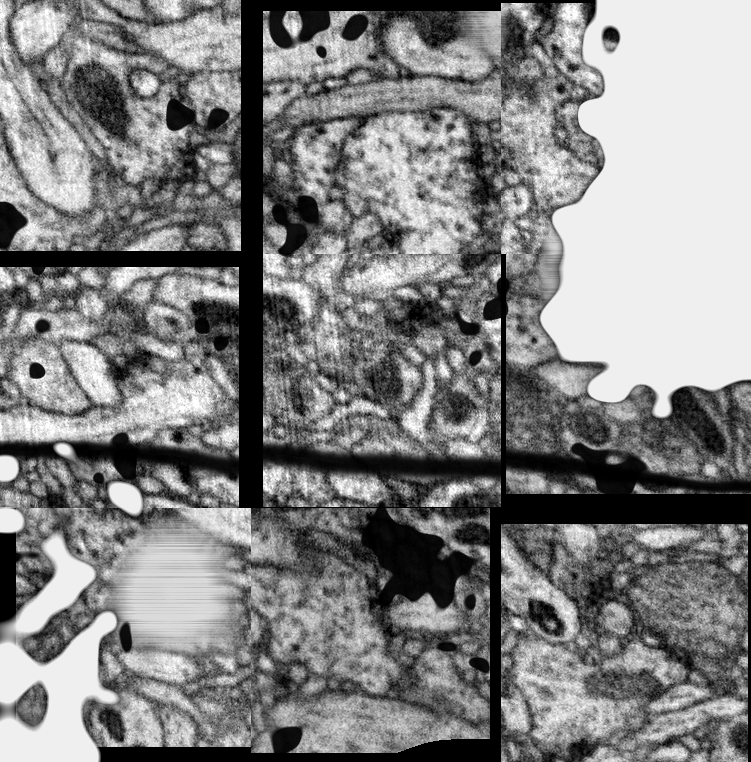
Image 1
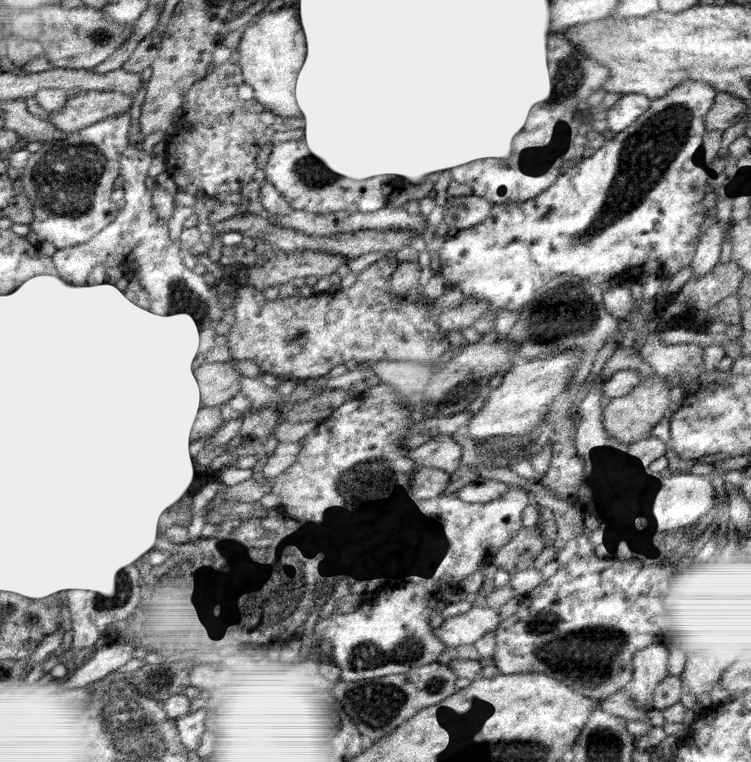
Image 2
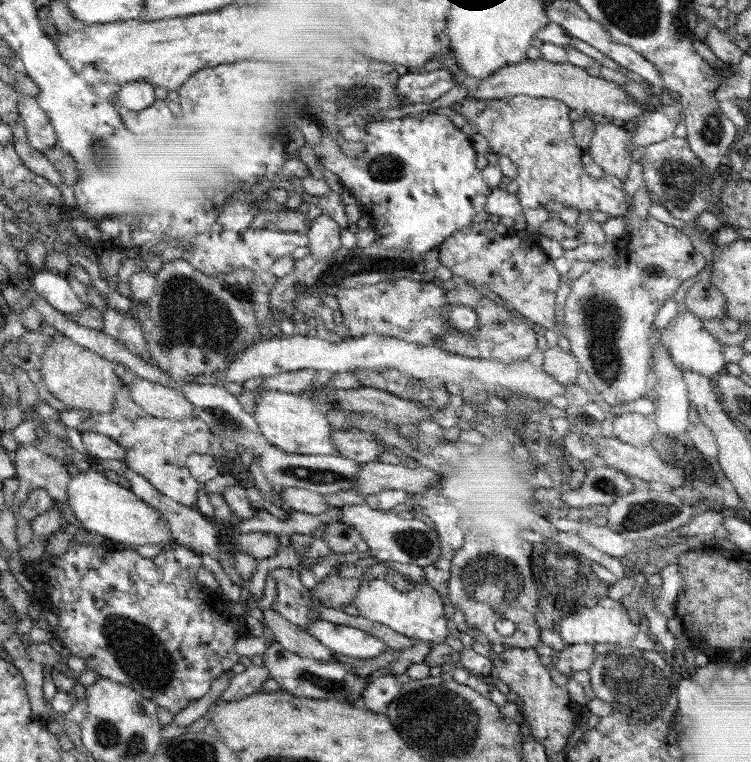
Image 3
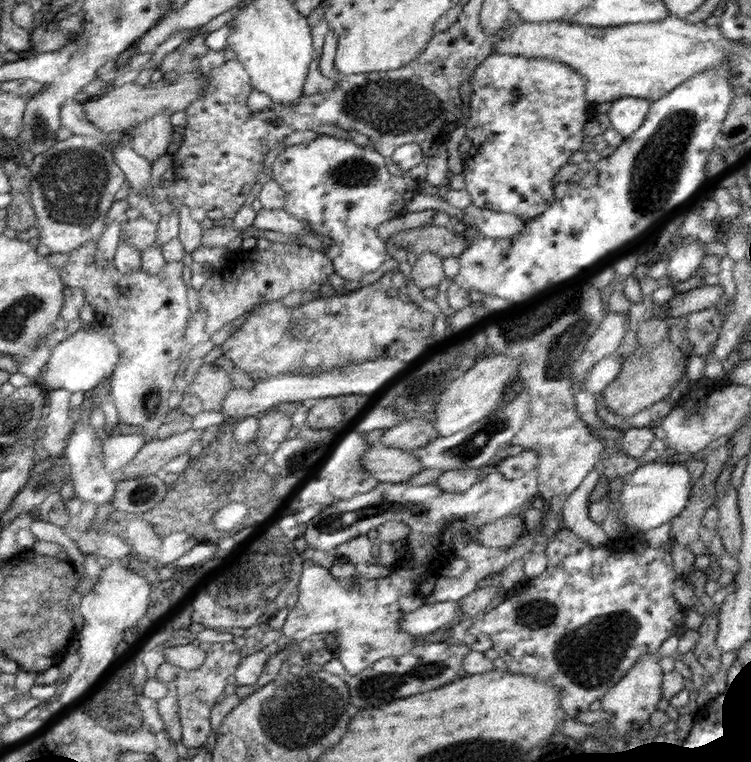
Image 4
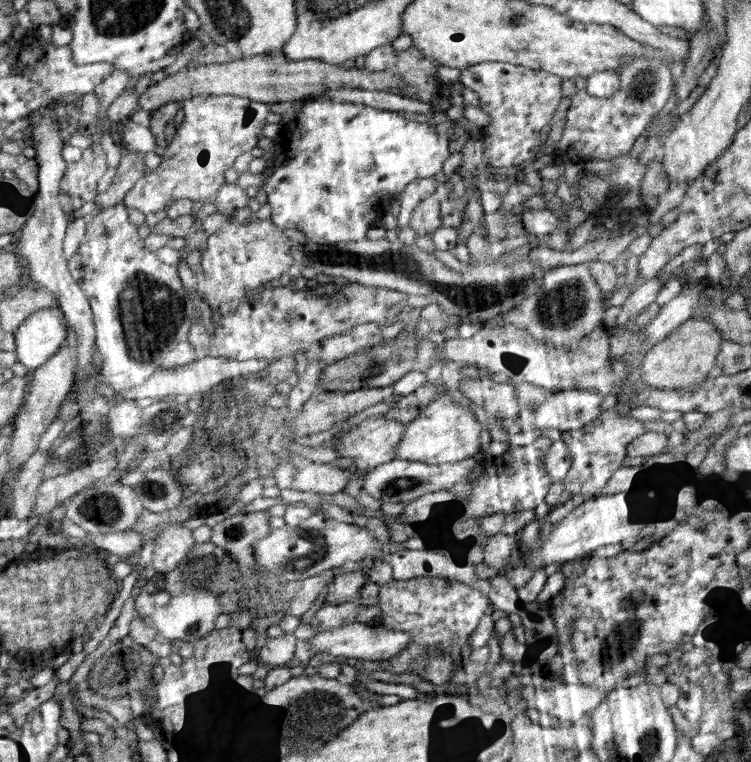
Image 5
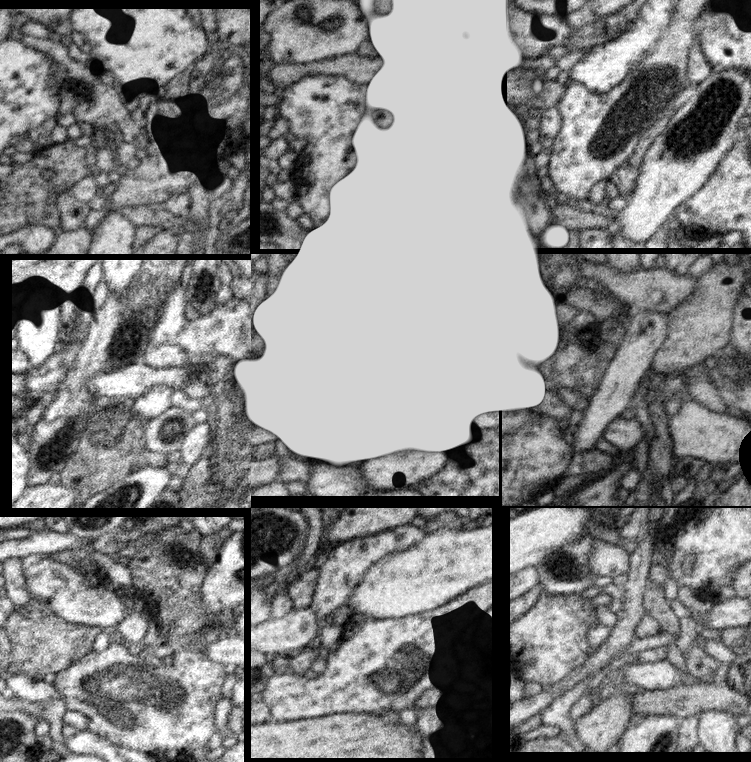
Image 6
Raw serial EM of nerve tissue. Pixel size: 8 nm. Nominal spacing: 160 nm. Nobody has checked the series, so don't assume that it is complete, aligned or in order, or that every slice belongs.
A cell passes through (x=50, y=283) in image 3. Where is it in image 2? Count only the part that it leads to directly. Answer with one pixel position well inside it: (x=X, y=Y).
(x=708, y=253)

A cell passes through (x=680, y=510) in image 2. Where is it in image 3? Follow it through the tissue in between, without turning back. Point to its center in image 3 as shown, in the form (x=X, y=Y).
(x=114, y=513)

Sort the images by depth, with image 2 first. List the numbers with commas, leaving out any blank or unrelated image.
2, 4, 3, 5, 1, 6

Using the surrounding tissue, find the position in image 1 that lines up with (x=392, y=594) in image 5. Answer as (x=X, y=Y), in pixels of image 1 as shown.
(x=348, y=566)

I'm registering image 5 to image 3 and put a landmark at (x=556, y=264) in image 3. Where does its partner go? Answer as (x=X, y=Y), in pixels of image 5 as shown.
(x=194, y=264)

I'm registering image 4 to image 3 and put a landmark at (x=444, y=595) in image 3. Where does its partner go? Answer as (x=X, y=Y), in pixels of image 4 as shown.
(x=295, y=581)

